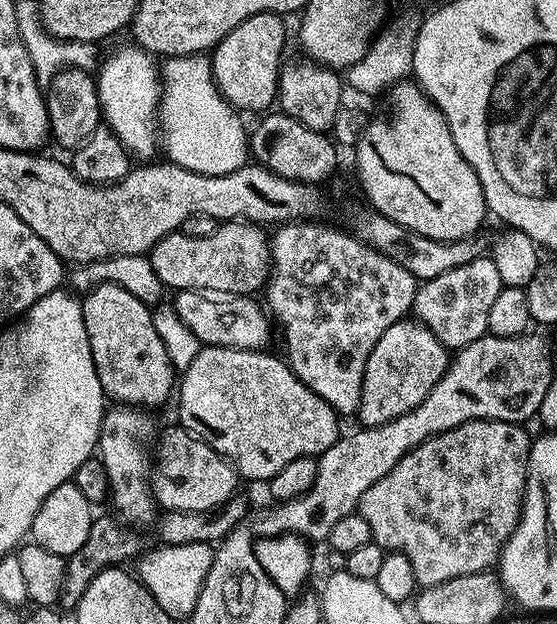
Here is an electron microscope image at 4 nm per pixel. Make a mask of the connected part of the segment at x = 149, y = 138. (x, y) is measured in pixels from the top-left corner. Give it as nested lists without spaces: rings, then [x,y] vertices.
[[[136,45],[121,47],[100,60],[95,71],[97,97],[104,126],[125,146],[130,156],[149,161],[159,151],[161,77],[154,56]]]

